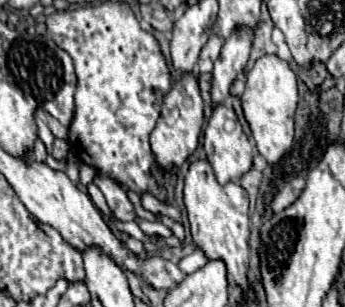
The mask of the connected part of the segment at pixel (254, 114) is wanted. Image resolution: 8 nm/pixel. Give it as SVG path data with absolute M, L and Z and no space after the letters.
M264 55L260 57L254 67L246 73L246 89L242 93L242 107L246 121L250 125L252 137L260 155L268 163L280 161L284 153L290 151L294 141L294 111L298 105L298 85L296 75L290 69L288 61L280 59L278 55Z

